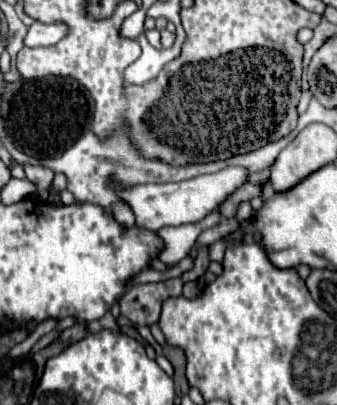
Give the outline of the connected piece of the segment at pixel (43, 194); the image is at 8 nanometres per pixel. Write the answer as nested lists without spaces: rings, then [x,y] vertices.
[[[26,163],[26,165],[22,165],[22,167],[24,167],[24,173],[26,173],[26,179],[38,185],[36,197],[40,197],[40,199],[46,201],[46,199],[48,199],[48,185],[50,185],[52,179],[54,179],[54,171],[48,169],[48,167],[30,165],[30,163]]]

